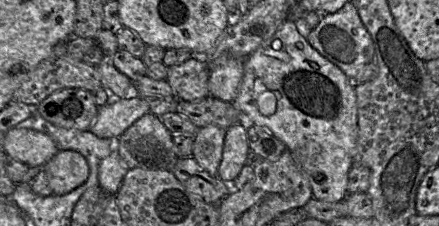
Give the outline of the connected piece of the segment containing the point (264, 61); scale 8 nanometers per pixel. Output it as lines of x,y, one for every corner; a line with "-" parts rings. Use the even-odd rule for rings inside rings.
286,19
270,39
245,59
242,82
233,104
243,114
244,122
226,130
218,171
220,180
232,184
239,176
250,152
248,125
257,125
267,128
286,145
309,176
313,198
327,202
346,198
348,172
354,163
358,138
355,84
308,43
293,21
-
275,40
282,42
282,49
289,55
288,62
265,55
-
309,141
321,146
319,155
306,155
305,144
-
318,174
323,174
324,180

